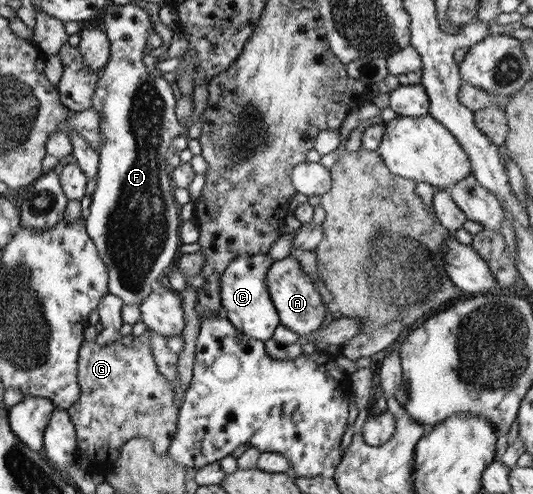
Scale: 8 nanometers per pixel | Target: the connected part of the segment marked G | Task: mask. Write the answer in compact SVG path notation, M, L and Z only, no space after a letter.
M146 330L139 336L127 334L119 336L110 347L103 348L92 340L82 340L77 354L77 383L80 394L73 404L65 410L76 432L76 445L84 459L88 461L88 473L106 475L112 471L114 461L118 459L118 449L124 441L132 437L150 439L154 453L164 455L174 434L178 409L173 403L172 385L156 370L156 364L151 355L150 332Z

